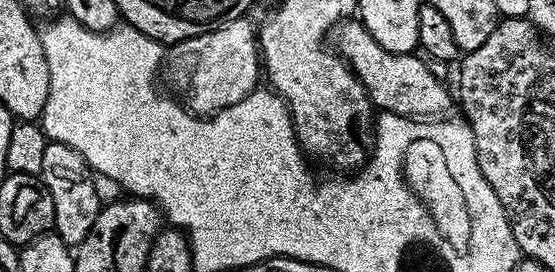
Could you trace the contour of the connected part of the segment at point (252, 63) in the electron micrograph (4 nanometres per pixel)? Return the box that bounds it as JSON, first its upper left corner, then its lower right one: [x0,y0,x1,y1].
[171,18,259,118]

